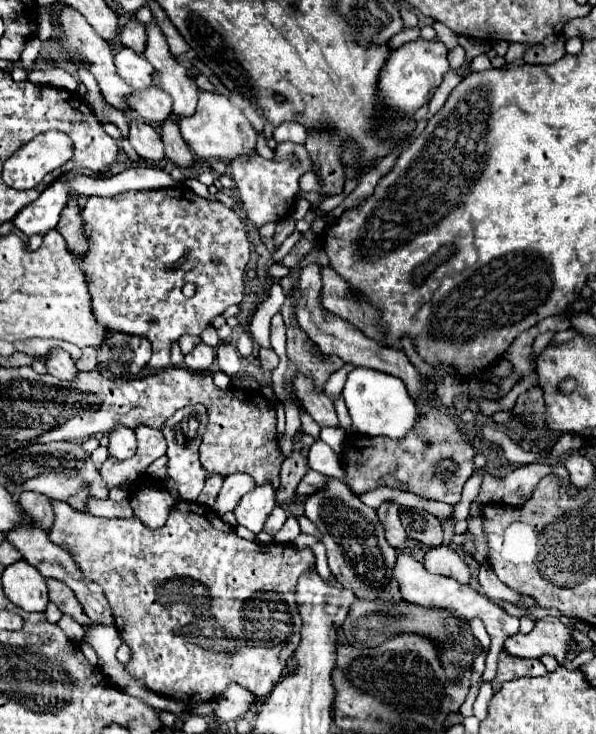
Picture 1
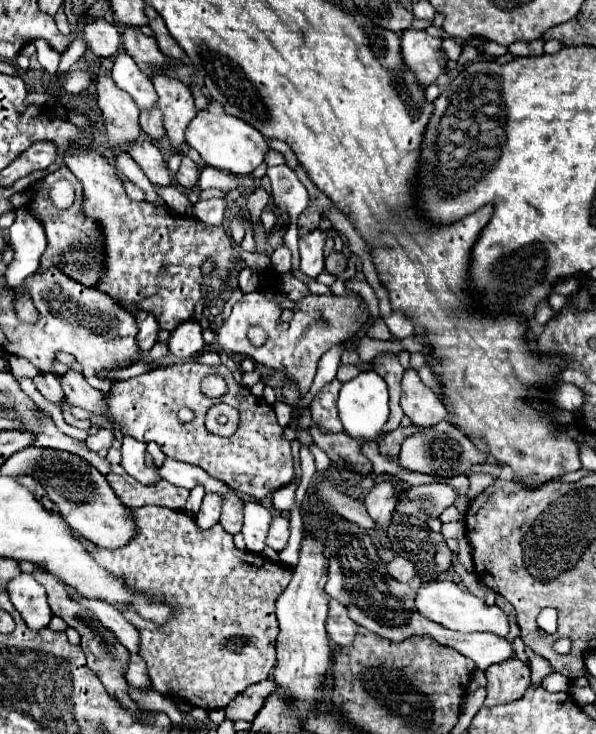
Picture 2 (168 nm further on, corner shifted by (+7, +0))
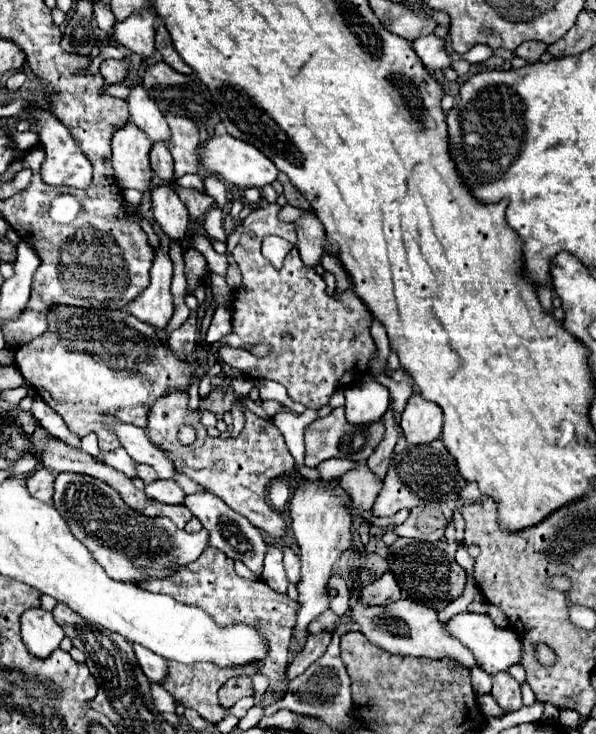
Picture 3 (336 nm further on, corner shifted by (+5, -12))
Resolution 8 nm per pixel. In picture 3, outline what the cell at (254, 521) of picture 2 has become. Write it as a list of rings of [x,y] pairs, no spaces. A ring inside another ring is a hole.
[[[267,544],[267,552],[265,552],[265,570],[261,576],[273,590],[285,594],[287,592],[287,576],[281,564],[281,548],[277,548],[275,544]]]

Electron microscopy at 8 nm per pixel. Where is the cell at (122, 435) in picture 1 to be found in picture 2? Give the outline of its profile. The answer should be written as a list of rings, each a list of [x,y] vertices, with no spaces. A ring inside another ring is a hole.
[[[125,436],[121,442],[123,442],[121,466],[125,468],[125,472],[129,476],[133,476],[135,480],[139,480],[141,484],[157,484],[161,480],[161,476],[159,476],[157,468],[151,468],[145,464],[145,444],[131,436]]]

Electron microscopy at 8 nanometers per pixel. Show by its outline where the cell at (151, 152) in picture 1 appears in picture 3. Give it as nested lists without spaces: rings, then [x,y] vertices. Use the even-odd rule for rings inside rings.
[[[161,182],[151,188],[151,206],[155,220],[161,224],[163,232],[171,240],[185,240],[187,238],[187,224],[189,224],[189,212],[185,204],[179,200],[177,192]]]

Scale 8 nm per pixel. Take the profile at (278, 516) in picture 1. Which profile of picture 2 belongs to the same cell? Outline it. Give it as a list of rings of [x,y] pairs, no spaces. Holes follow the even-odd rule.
[[[285,516],[273,518],[267,536],[267,546],[271,546],[275,552],[281,552],[287,546],[287,540],[289,540],[289,520]]]

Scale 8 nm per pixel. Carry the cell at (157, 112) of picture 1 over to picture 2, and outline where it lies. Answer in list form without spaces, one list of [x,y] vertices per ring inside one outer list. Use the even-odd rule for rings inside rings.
[[[153,108],[153,112],[141,112],[141,128],[147,136],[151,136],[151,140],[159,140],[165,136],[165,128],[163,128],[163,120],[161,120],[161,112],[159,108]]]

